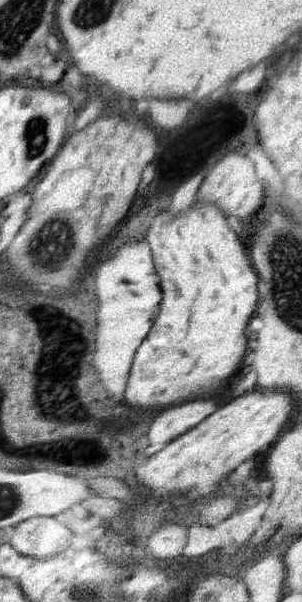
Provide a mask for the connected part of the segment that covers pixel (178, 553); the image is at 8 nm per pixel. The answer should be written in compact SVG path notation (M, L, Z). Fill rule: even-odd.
M169 524L157 528L147 538L147 555L156 559L179 561L184 556L184 547L189 541L189 529L185 525Z

